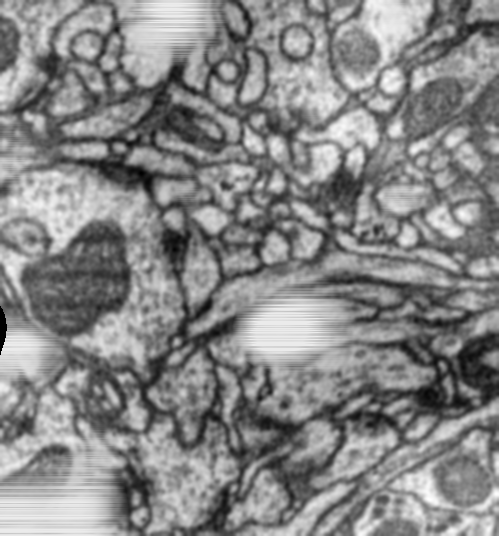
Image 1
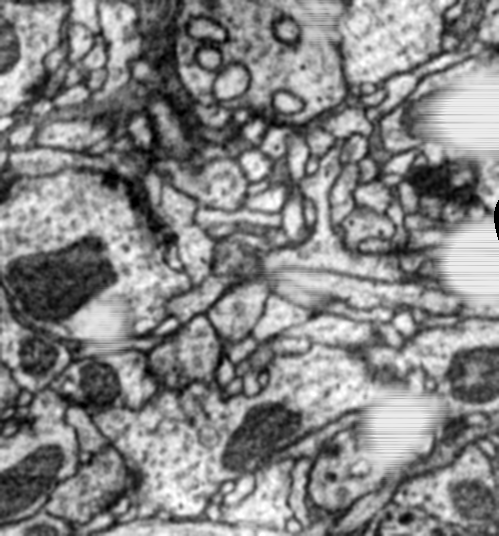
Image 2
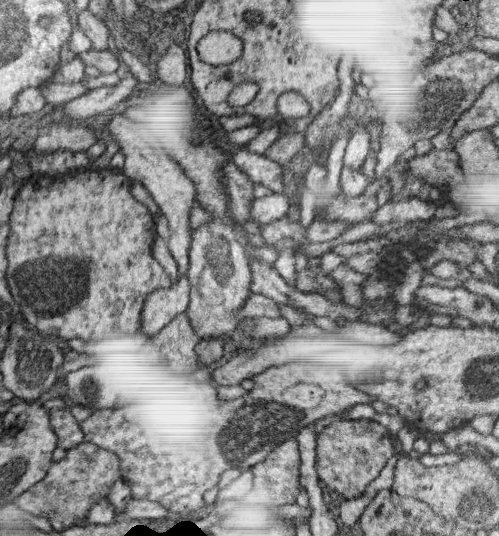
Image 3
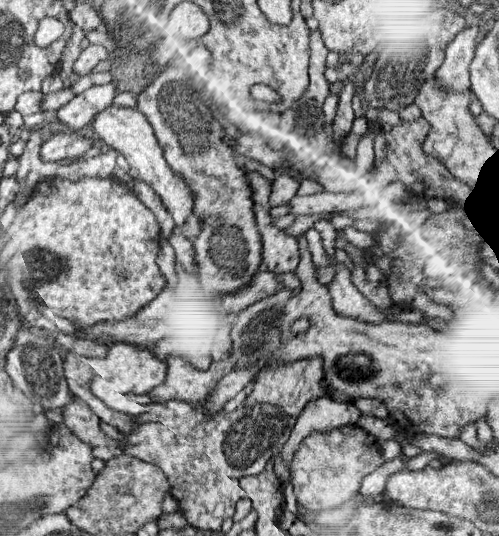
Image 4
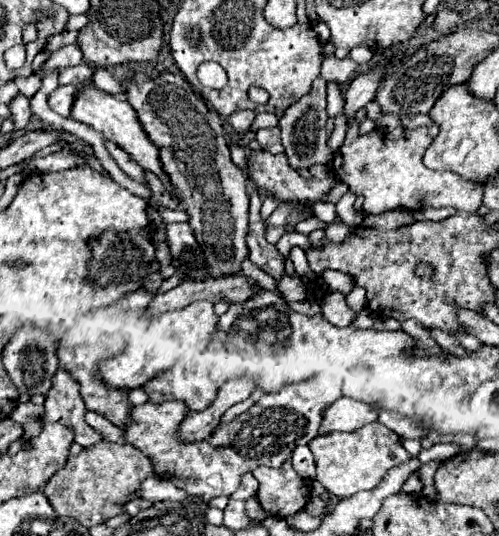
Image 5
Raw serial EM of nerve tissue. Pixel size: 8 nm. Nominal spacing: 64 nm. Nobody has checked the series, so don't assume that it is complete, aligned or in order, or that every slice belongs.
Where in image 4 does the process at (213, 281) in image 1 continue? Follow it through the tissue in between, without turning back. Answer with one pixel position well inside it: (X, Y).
(132, 134)

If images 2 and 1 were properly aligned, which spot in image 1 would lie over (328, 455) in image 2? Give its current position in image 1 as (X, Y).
(322, 444)

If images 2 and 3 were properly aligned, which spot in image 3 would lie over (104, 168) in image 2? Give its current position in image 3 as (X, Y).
(112, 161)

